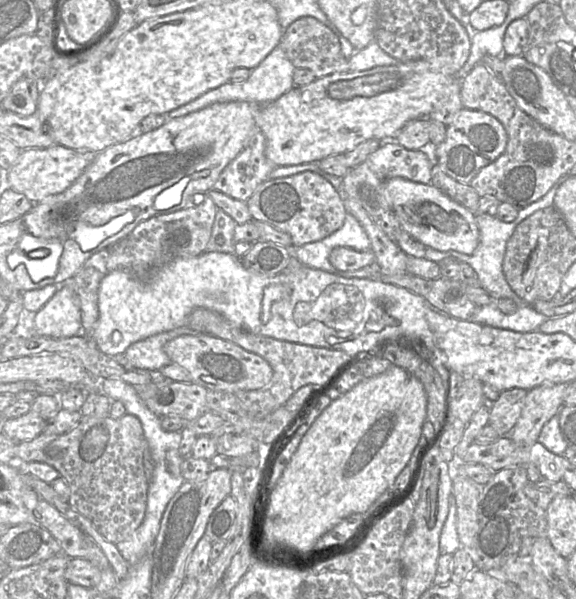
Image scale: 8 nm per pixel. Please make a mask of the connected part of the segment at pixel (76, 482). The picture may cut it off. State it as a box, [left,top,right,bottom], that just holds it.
[16,413,148,544]

